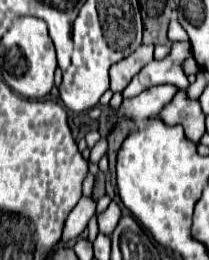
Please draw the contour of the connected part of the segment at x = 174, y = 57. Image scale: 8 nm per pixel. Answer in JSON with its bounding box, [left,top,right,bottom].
[122,42,192,98]

